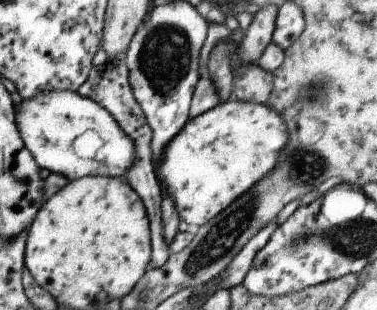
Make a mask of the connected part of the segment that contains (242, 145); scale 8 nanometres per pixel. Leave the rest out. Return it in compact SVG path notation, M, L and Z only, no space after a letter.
M231 97L197 117L188 119L173 141L165 147L165 155L161 155L163 159L154 175L159 175L161 187L173 199L179 220L185 221L190 229L194 229L208 223L209 219L224 211L237 200L237 197L255 187L259 179L265 179L273 171L273 167L277 167L277 157L281 155L285 143L285 119L281 119L281 115L273 111L273 107L267 107L265 103L249 103Z

